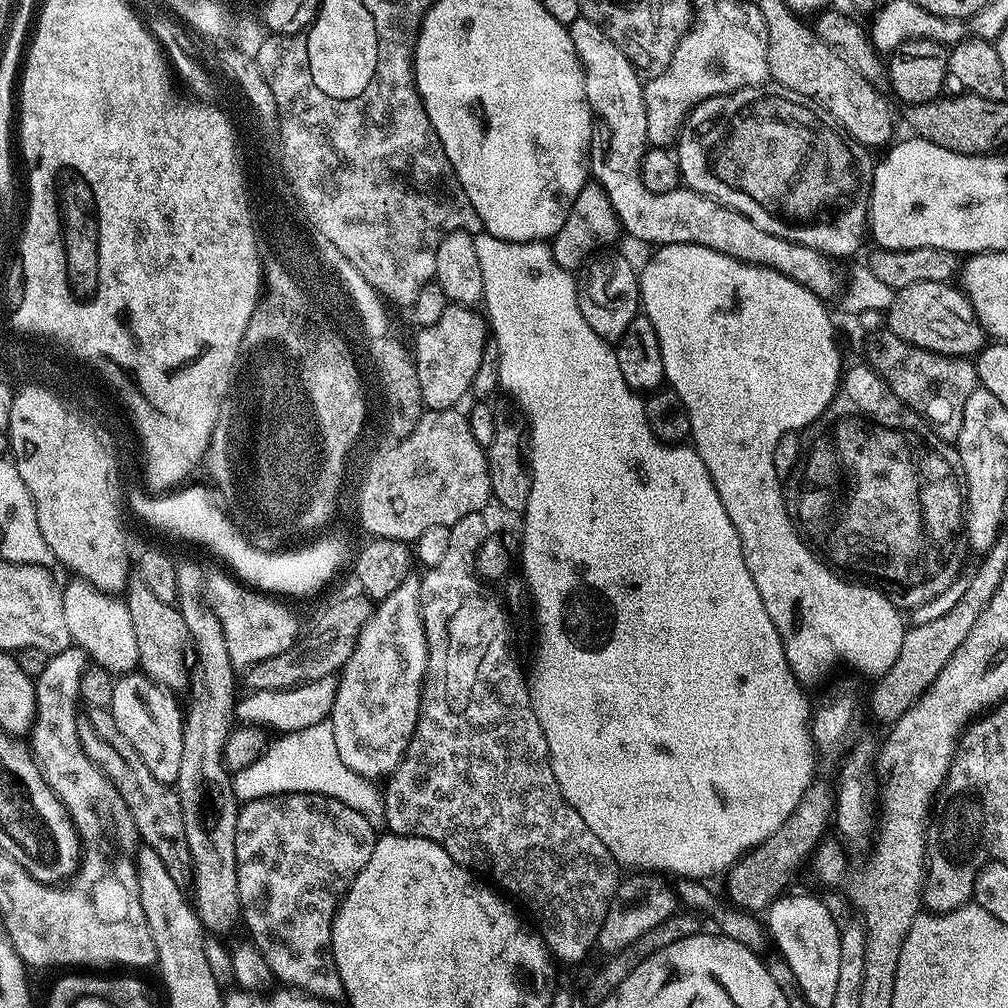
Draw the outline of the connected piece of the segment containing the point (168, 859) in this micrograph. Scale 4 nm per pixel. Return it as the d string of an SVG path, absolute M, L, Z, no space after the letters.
M87 709L80 716L79 734L86 754L104 769L118 794L122 794L130 810L130 818L134 818L136 835L143 847L154 850L154 854L162 858L166 874L170 874L170 878L174 878L180 888L187 889L192 882L192 859L190 846L186 842L186 822L182 822L182 802L175 787L158 782L158 778L150 774L146 762L138 758L138 750L134 750L134 746L122 738L118 722L114 722L109 709Z

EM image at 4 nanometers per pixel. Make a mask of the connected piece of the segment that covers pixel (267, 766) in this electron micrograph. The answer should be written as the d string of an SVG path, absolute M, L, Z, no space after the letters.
M331 723L306 726L306 730L285 732L275 739L257 760L246 766L246 770L232 776L232 788L236 792L237 801L251 802L283 798L293 792L313 792L338 798L338 802L346 802L350 810L358 810L358 814L362 814L374 825L383 821L384 797L381 789L373 781L347 768L338 758L338 746L334 746Z

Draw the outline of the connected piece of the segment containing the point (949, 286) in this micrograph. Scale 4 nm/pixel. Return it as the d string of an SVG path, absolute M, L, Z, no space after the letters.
M914 282L914 286L895 289L892 304L886 310L887 316L887 331L898 334L898 338L922 350L943 356L972 358L986 344L986 333L974 306L952 282Z

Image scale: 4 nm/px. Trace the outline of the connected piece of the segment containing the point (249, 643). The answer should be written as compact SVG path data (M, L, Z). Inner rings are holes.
M227 575L216 576L213 580L211 577L206 584L206 595L214 614L218 618L218 622L222 622L222 634L226 634L226 650L230 650L230 662L233 668L243 670L252 664L257 664L266 658L270 658L274 654L282 654L286 650L290 650L293 644L297 643L302 632L299 622L296 621L295 614L286 605L279 604L276 601L279 599L241 582L235 575Z

